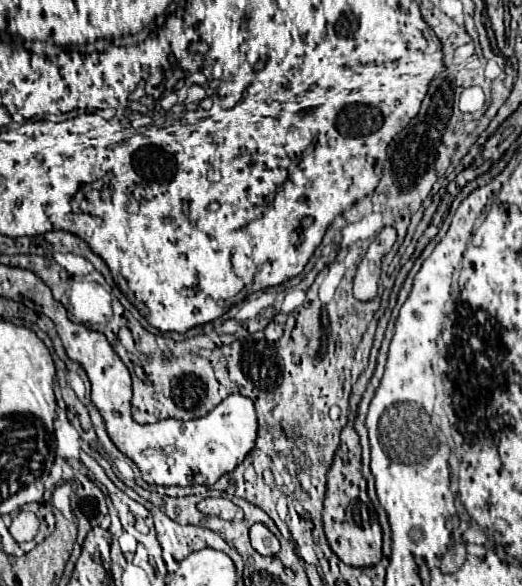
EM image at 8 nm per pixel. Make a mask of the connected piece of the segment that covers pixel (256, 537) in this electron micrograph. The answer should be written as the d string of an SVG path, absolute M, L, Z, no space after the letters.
M255 523L251 527L251 545L259 555L279 553L279 539L263 523Z

